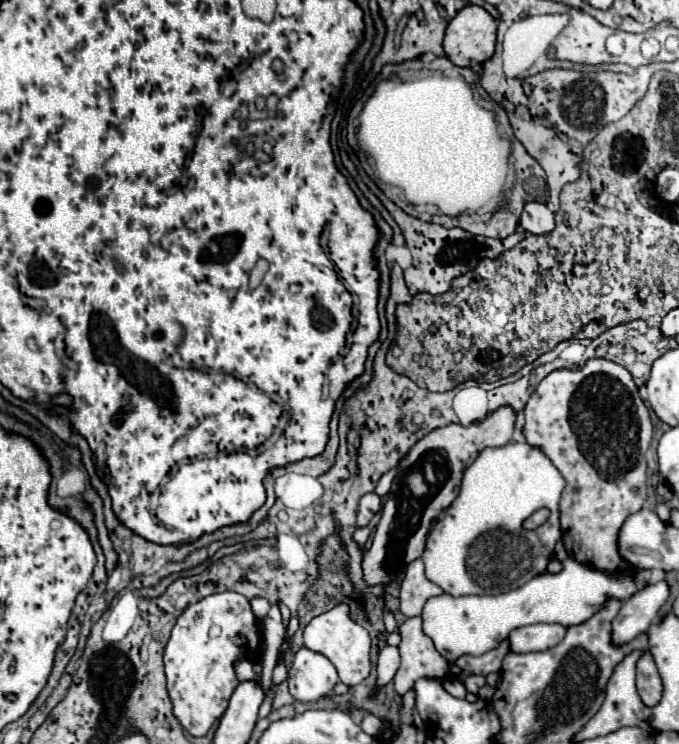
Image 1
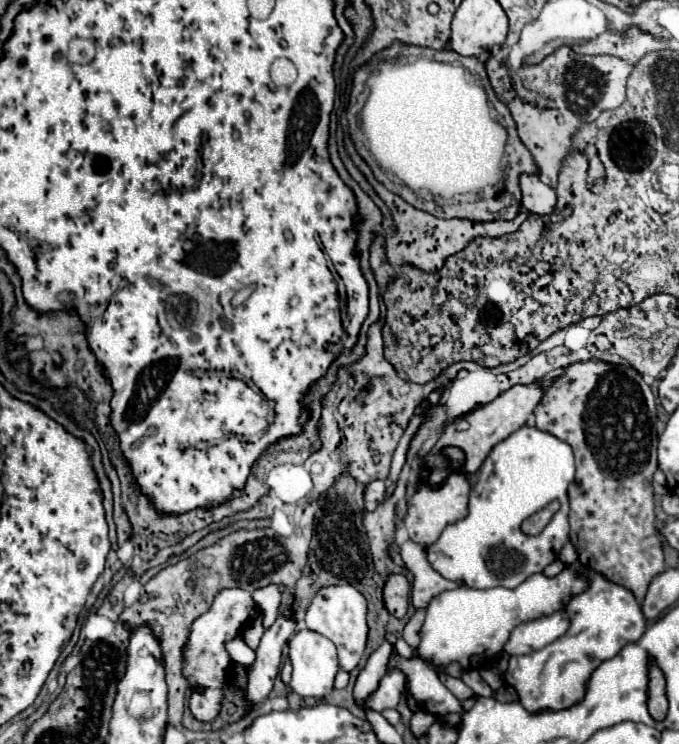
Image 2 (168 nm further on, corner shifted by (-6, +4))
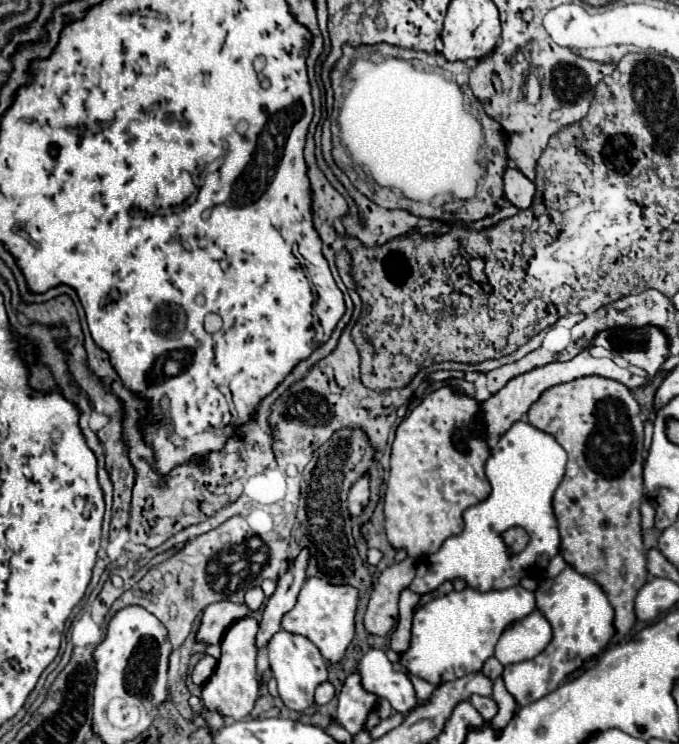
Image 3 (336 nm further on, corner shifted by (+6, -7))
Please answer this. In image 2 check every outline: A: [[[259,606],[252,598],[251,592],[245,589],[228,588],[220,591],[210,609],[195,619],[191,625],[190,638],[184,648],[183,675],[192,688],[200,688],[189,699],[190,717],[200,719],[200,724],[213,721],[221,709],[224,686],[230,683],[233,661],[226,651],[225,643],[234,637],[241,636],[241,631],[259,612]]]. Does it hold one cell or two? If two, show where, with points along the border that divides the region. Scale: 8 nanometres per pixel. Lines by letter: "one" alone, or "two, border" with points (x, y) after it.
A: one

